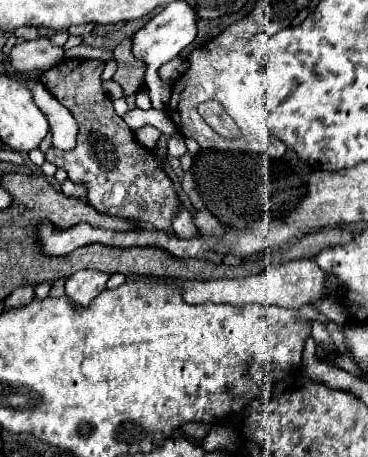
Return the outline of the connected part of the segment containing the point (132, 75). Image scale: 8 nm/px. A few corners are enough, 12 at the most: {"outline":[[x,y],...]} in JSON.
{"outline":[[130,36],[114,48],[112,80],[124,96],[144,84],[144,62],[132,56]]}

